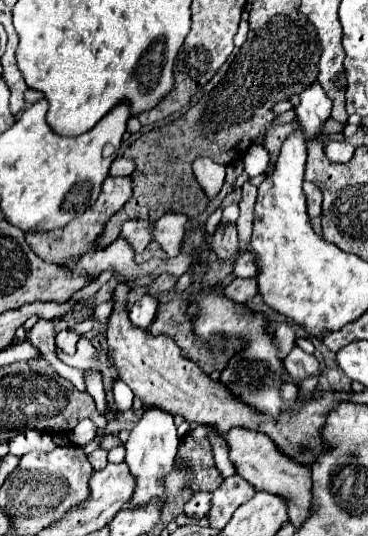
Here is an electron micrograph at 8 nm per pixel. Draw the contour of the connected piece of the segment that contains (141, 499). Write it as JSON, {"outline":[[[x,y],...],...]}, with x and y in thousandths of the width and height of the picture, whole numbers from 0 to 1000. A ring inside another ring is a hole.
{"outline":[[[397,759],[386,778],[375,782],[370,797],[353,804],[348,823],[337,826],[337,834],[342,834],[342,856],[337,860],[348,864],[353,879],[370,890],[370,916],[364,916],[348,942],[391,942],[397,935],[408,935],[418,927],[440,927],[440,920],[446,920],[440,897],[473,868],[484,826],[489,823],[478,812],[473,774],[462,774],[457,767],[424,763],[424,759]]]}

